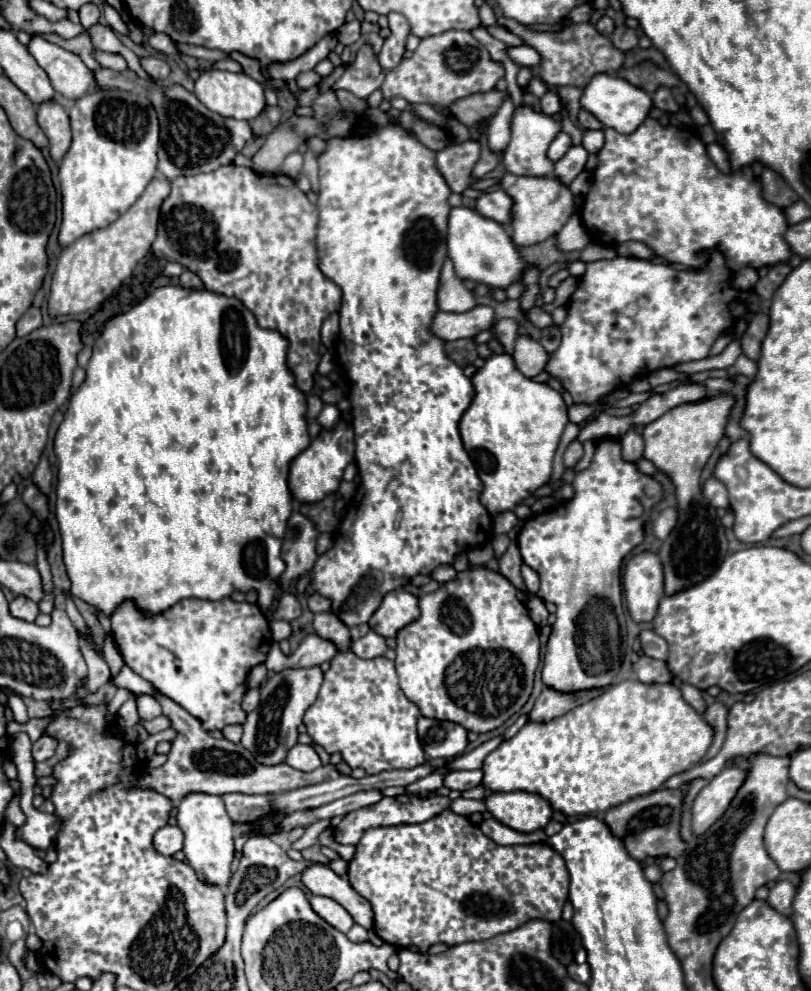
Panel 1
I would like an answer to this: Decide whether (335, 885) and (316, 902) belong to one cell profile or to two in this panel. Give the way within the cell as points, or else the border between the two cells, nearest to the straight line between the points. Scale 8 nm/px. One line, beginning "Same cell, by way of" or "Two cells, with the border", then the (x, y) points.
Two cells, with the border (313, 895), (330, 897), (330, 899), (340, 903), (352, 915), (355, 924)

